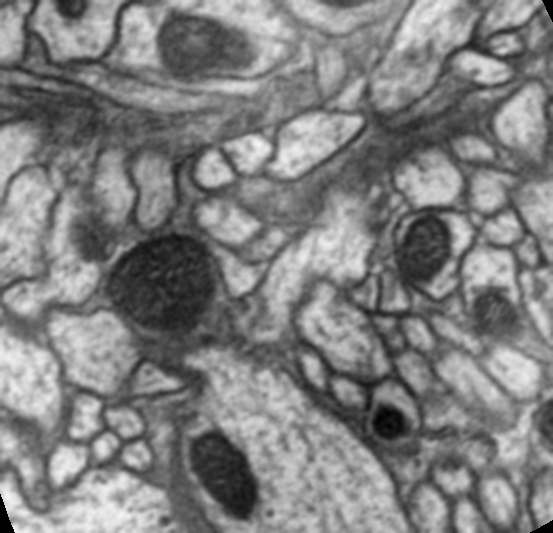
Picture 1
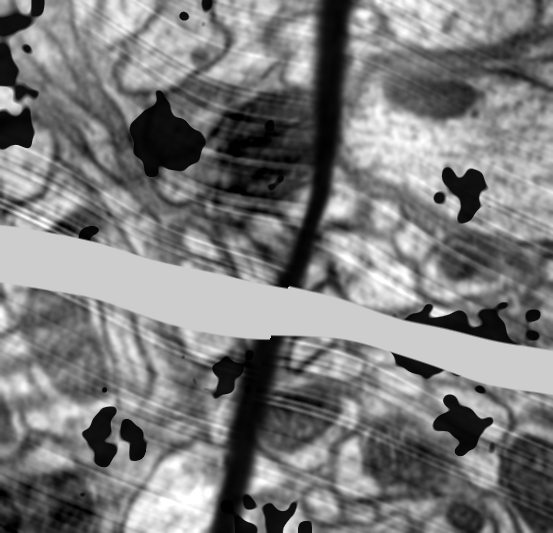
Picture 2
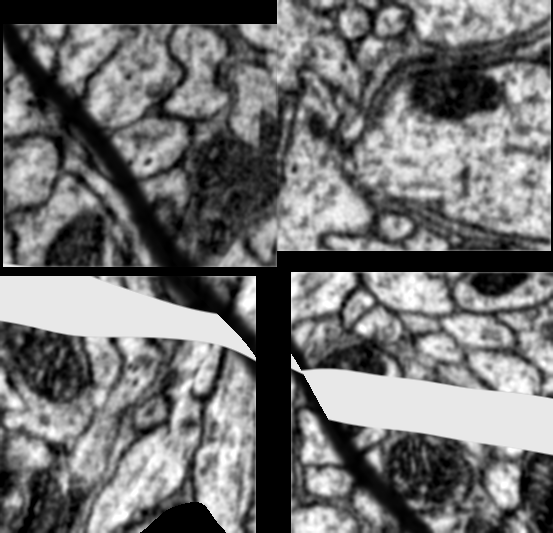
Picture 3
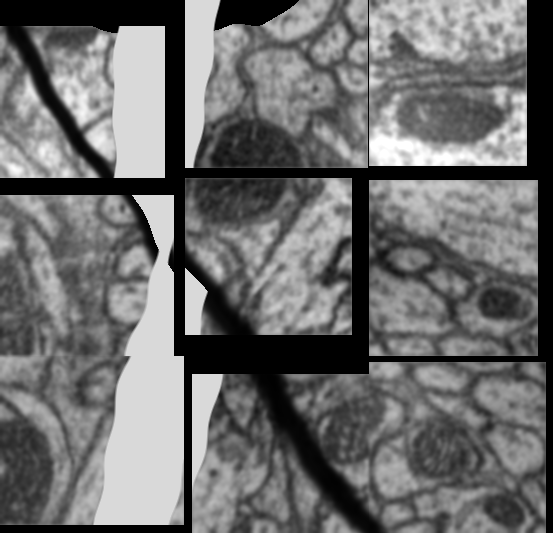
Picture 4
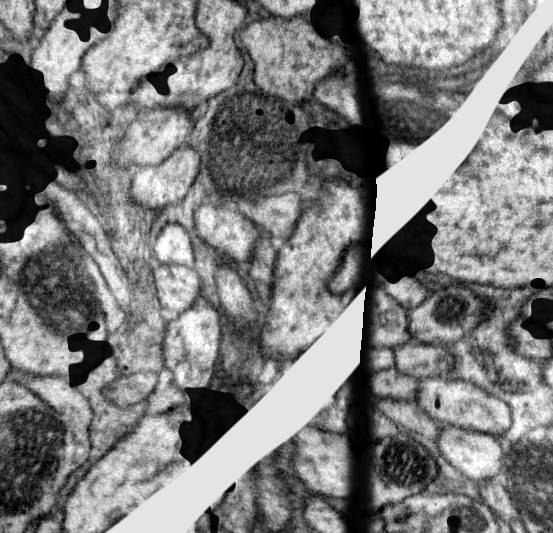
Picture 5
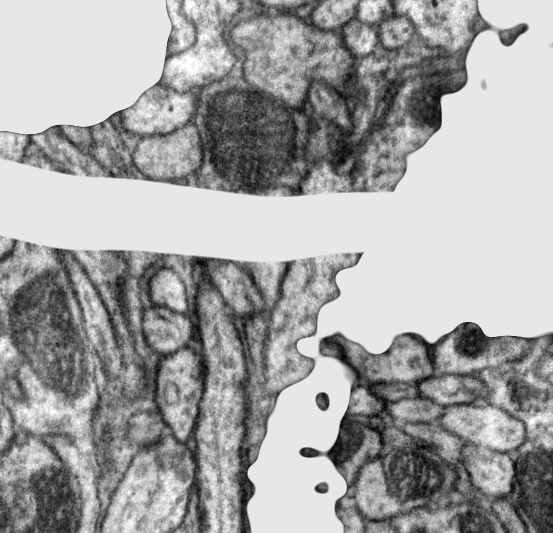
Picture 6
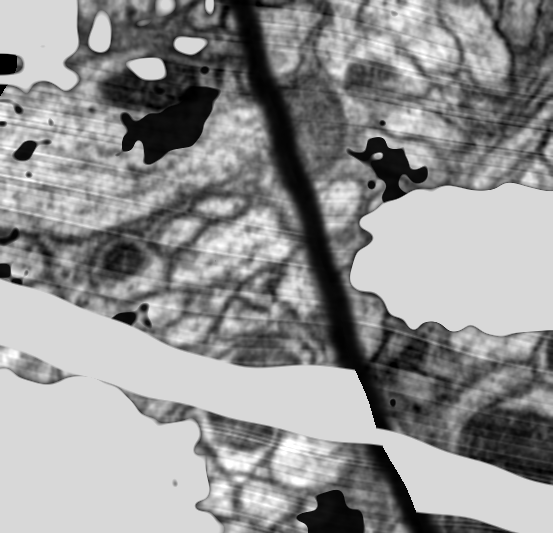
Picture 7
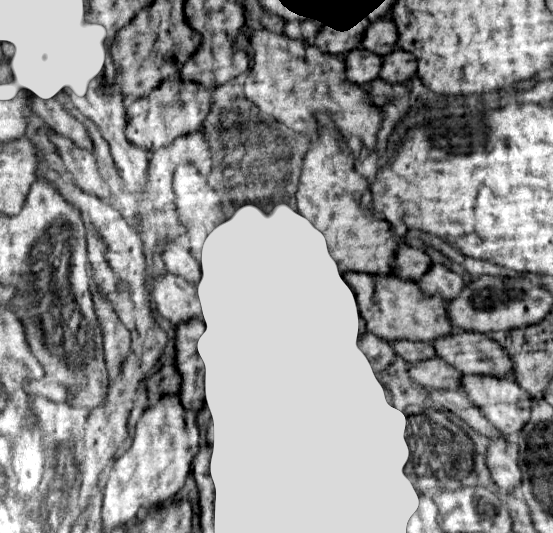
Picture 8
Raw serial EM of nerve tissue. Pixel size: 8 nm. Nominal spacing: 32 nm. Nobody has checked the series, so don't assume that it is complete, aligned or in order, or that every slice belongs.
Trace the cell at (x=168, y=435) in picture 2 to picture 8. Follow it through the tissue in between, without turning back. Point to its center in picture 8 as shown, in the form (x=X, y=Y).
(x=168, y=381)

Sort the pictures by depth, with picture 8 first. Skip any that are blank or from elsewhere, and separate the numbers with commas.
8, 3, 2, 6, 4, 5, 1, 7

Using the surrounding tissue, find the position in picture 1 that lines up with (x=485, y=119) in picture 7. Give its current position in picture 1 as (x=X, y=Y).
(x=81, y=120)

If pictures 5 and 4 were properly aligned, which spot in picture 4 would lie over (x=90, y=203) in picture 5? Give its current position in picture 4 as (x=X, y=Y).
(x=46, y=224)

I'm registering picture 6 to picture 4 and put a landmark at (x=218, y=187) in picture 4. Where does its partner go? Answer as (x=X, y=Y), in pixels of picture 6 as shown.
(x=227, y=155)

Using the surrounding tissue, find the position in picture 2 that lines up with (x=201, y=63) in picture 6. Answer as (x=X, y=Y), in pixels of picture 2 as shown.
(x=231, y=73)

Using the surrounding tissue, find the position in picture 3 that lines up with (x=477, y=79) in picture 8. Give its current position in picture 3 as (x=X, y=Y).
(x=477, y=35)

